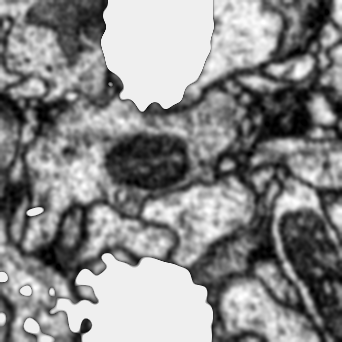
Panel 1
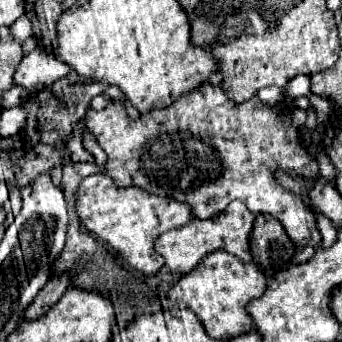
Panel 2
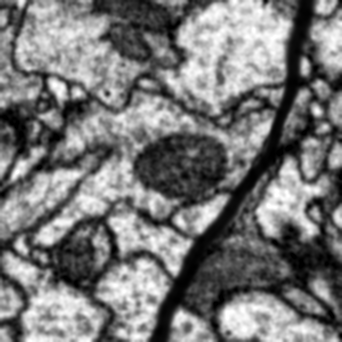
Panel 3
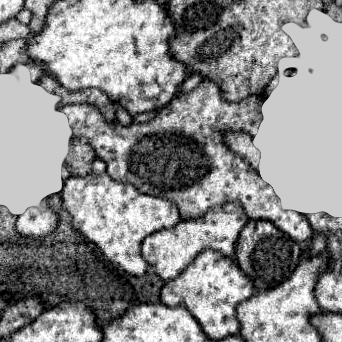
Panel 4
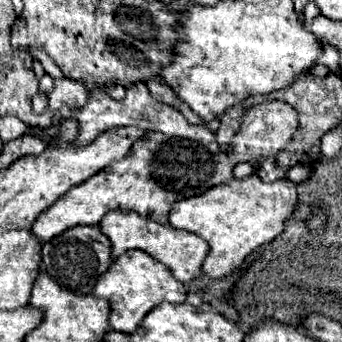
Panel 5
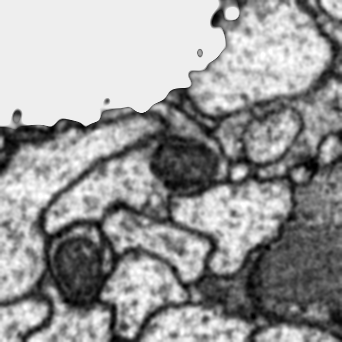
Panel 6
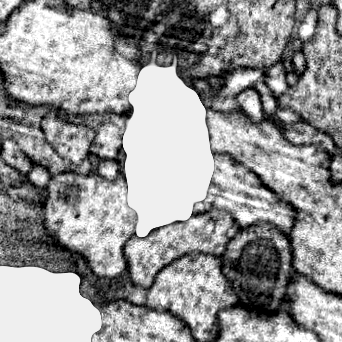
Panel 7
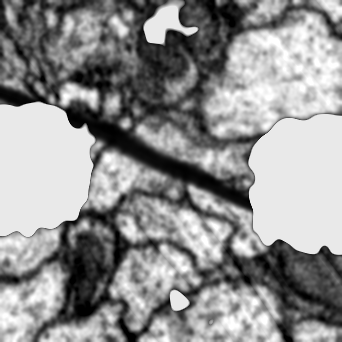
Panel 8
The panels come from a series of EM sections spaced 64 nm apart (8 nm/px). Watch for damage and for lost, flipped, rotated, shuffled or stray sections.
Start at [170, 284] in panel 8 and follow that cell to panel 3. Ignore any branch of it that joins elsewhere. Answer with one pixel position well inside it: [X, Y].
[145, 297]

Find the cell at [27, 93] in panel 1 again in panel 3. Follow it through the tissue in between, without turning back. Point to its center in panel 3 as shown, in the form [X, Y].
[57, 88]

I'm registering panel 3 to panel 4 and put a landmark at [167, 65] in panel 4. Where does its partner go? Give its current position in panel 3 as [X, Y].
[191, 70]

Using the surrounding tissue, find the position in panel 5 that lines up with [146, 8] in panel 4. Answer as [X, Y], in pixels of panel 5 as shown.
[197, 8]

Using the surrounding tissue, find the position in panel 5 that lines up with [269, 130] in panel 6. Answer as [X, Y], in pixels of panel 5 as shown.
[268, 129]

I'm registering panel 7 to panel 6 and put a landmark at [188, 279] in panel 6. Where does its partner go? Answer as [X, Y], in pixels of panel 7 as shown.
[150, 281]

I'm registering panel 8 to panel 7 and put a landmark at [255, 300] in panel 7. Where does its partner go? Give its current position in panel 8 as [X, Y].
[88, 291]

